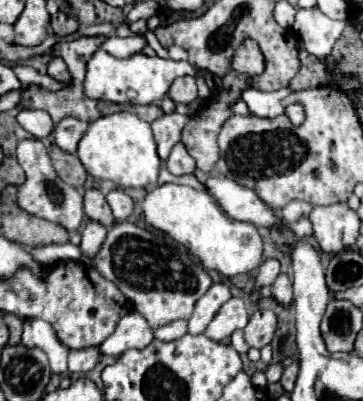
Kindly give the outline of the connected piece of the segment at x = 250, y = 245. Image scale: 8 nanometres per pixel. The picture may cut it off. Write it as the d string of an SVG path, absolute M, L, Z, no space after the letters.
M180 184L158 186L148 192L146 200L142 202L142 212L150 226L184 244L206 270L216 270L222 276L236 276L252 272L262 262L264 248L256 226L228 218L206 190Z

